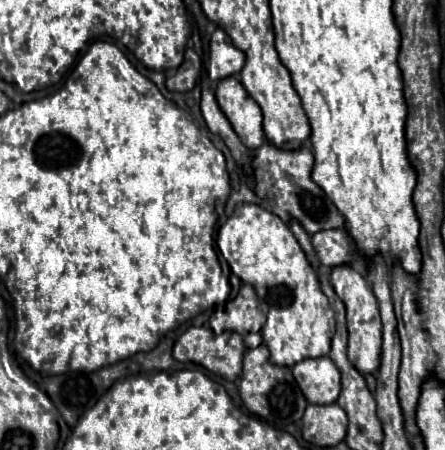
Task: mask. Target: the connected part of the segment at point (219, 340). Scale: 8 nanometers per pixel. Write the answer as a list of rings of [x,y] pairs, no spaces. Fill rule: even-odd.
[[[201,326],[201,328],[187,328],[179,340],[173,346],[173,356],[179,362],[195,362],[203,368],[207,368],[213,374],[219,374],[227,380],[237,380],[241,376],[241,366],[243,366],[243,354],[245,354],[245,344],[237,332],[223,332],[215,334],[211,328]]]

